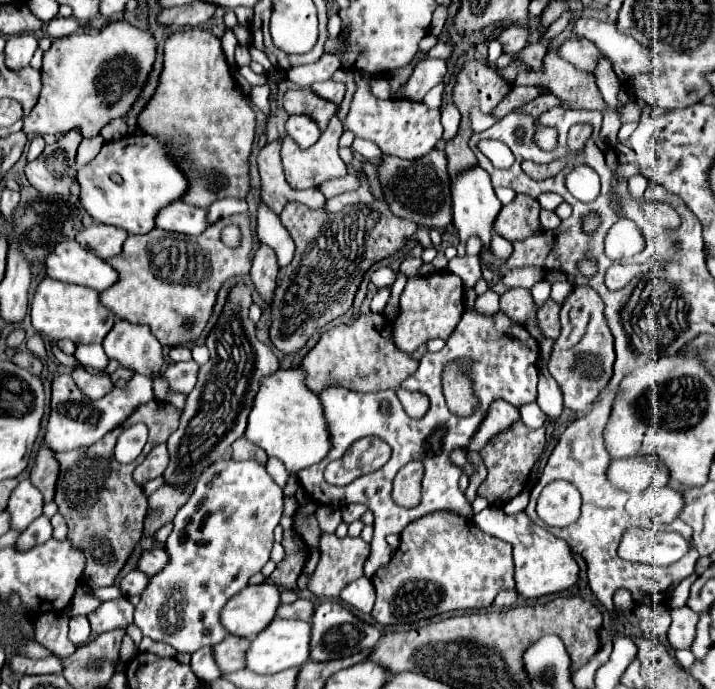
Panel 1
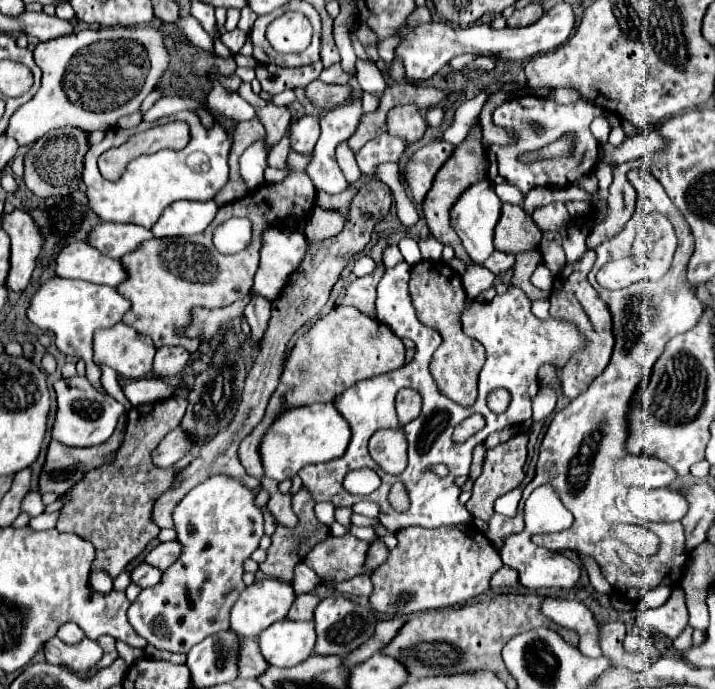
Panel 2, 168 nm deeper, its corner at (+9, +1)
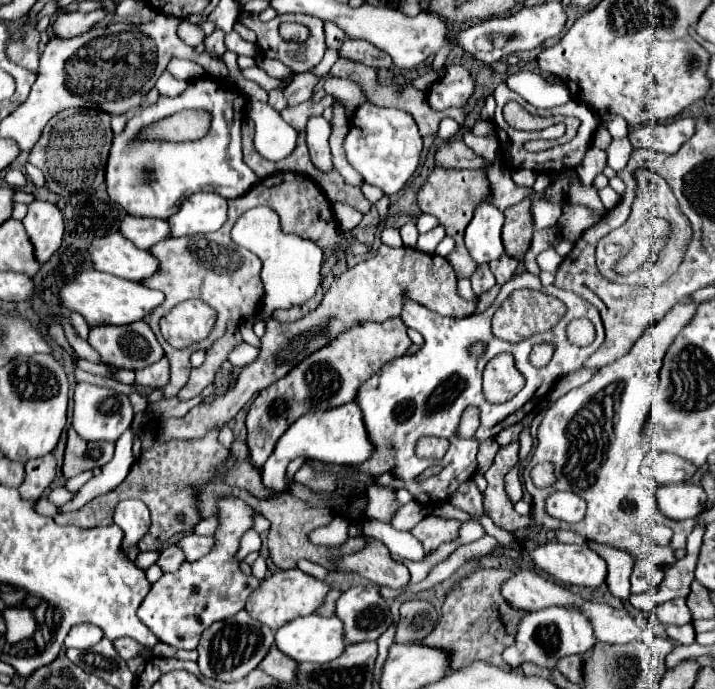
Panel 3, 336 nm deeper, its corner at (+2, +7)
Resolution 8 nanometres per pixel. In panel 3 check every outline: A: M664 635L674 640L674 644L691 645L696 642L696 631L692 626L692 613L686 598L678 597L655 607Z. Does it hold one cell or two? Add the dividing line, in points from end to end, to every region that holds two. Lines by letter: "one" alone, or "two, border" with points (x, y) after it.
A: two, border (691, 624), (666, 625), (663, 627)

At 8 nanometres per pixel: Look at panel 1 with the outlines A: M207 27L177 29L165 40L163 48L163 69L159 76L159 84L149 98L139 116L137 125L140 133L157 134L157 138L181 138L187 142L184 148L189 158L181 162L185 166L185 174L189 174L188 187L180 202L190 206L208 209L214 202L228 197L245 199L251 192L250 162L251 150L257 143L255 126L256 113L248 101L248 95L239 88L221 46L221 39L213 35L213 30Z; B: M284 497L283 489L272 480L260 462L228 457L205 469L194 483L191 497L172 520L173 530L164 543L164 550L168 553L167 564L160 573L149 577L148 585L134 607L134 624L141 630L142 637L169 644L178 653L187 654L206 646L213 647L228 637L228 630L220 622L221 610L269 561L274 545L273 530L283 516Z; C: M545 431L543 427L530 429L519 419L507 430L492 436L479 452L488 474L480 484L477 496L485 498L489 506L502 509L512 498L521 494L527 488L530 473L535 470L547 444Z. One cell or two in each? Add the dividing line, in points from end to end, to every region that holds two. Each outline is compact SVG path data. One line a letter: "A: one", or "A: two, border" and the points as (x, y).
A: one
B: one
C: one

